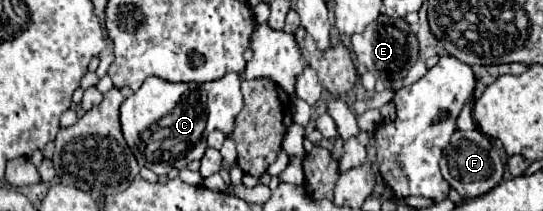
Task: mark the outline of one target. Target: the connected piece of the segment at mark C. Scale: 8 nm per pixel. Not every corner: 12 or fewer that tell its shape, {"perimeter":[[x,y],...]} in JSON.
{"perimeter":[[241,73],[145,79],[119,109],[137,163],[201,159],[243,109]]}

